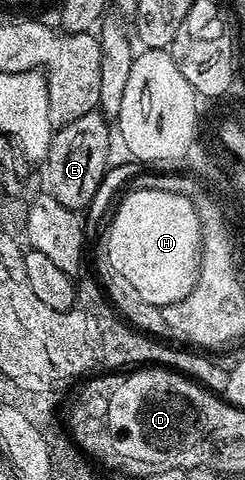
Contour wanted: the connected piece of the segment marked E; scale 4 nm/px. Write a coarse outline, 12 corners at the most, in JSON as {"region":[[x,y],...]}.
{"region":[[107,115],[59,126],[44,163],[48,193],[85,211],[110,162]]}

